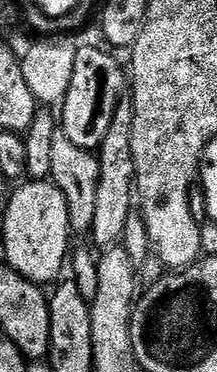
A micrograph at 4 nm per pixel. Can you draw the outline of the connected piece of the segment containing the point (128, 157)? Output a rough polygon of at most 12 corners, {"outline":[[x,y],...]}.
{"outline":[[132,96],[101,148],[91,241],[116,246],[135,211]]}

